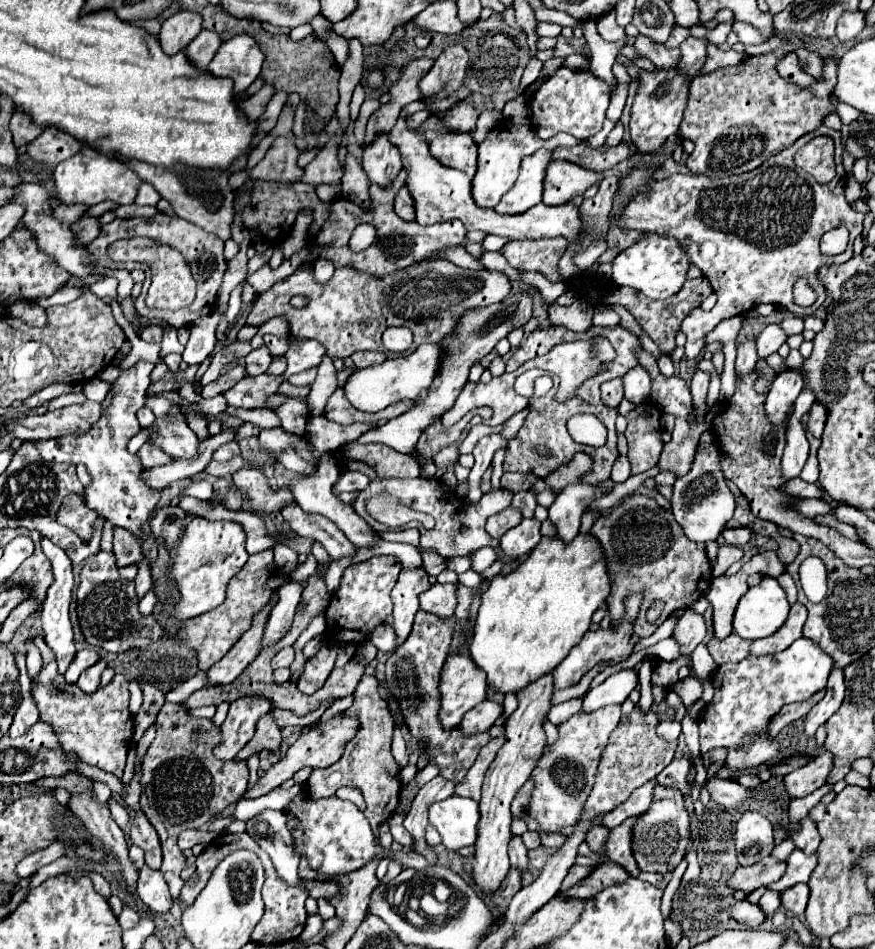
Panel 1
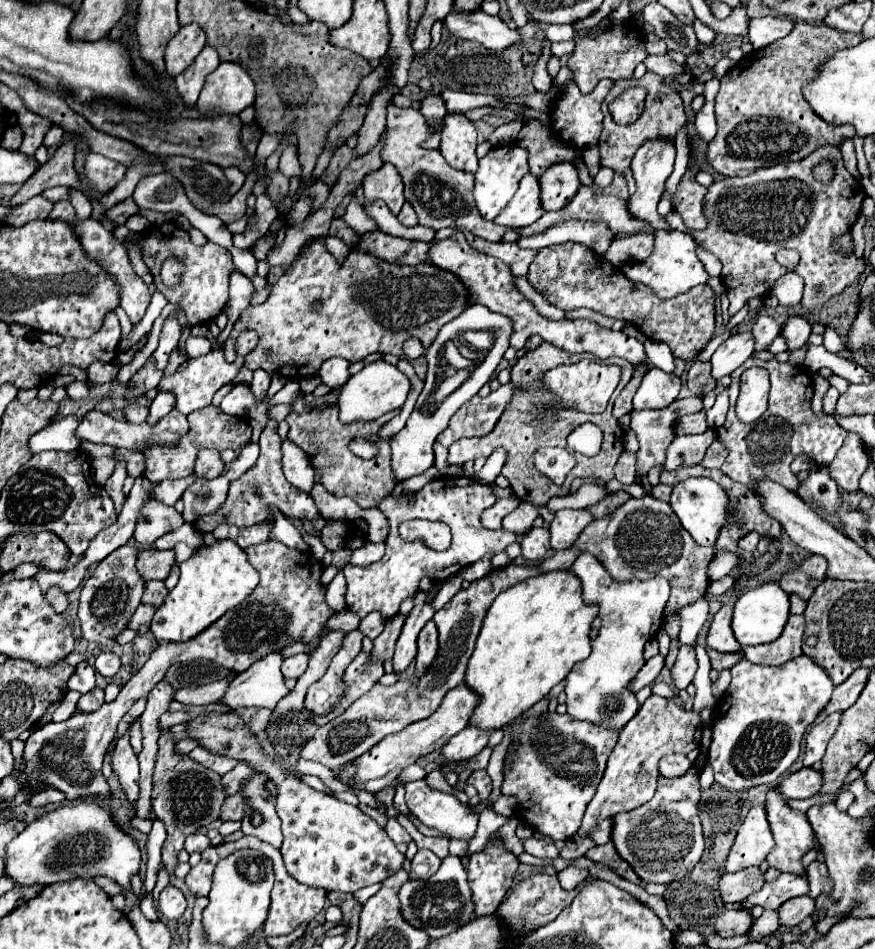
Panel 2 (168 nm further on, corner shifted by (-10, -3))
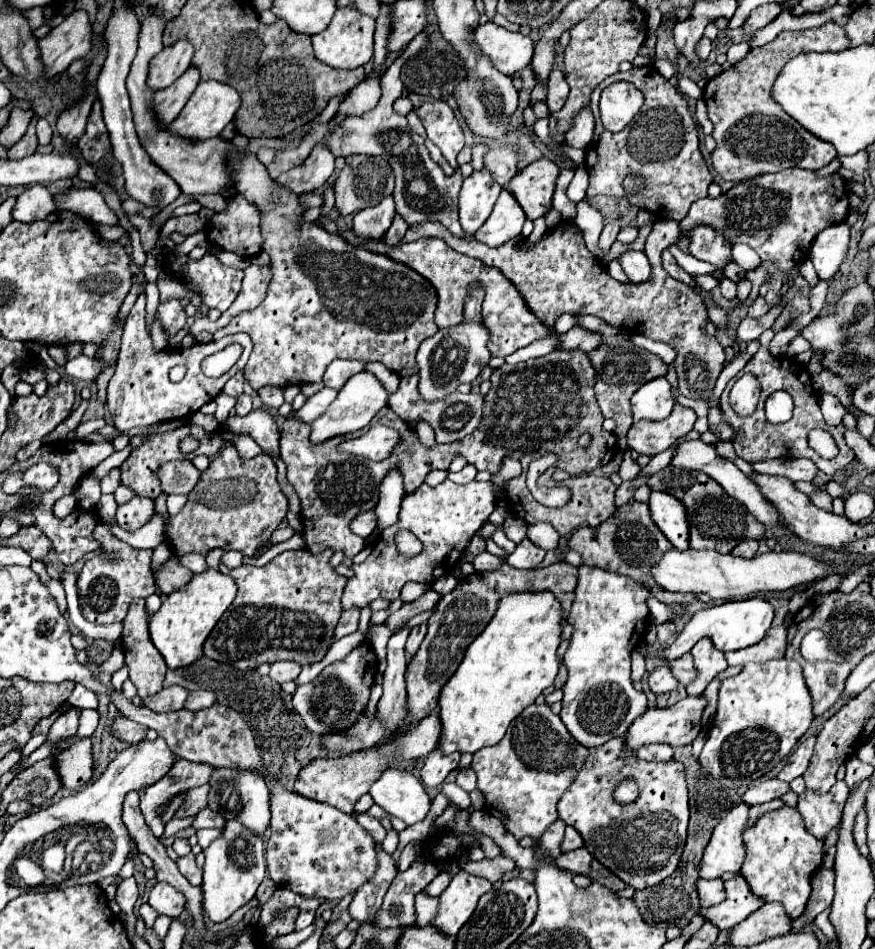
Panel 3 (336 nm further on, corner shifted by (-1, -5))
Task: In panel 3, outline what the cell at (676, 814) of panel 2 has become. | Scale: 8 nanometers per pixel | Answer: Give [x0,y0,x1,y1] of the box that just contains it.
[557,737,689,889]

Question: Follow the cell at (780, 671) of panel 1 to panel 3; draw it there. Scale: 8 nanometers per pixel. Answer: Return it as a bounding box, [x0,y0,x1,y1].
[699,661,811,787]

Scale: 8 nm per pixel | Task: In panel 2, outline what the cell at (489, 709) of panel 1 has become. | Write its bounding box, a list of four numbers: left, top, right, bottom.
[442,725,494,765]

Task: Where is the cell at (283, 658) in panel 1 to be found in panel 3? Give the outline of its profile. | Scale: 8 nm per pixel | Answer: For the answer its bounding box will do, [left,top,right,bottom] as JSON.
[269,661,301,683]

